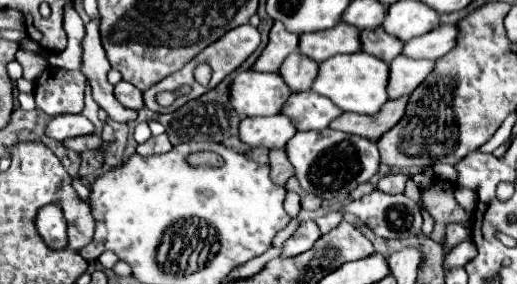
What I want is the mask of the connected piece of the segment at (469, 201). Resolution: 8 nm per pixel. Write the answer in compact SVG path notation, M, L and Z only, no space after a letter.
M457 187L455 189L455 199L457 199L457 203L465 209L465 211L473 211L475 209L475 205L477 205L477 197L475 197L475 191L471 191L471 189L465 189L465 187Z

